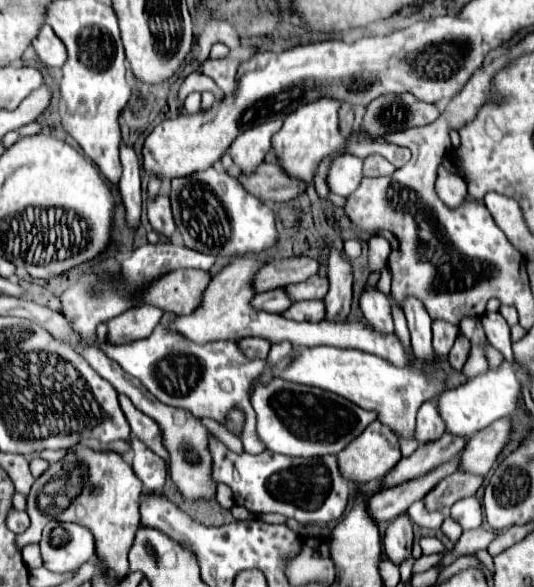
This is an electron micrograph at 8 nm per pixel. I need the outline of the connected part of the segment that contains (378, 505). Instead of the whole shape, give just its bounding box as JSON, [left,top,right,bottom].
[367,459,457,523]

